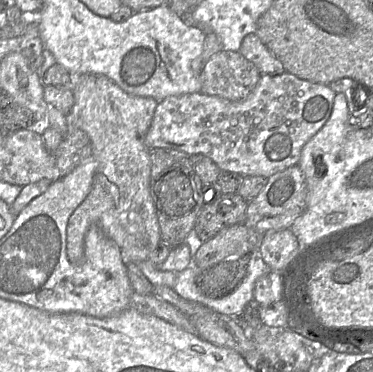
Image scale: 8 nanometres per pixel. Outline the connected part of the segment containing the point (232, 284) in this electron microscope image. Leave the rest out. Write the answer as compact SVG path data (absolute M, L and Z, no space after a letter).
M250 255L225 259L203 271L196 278L198 288L211 298L231 293L247 274Z

